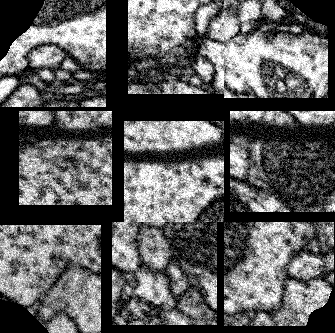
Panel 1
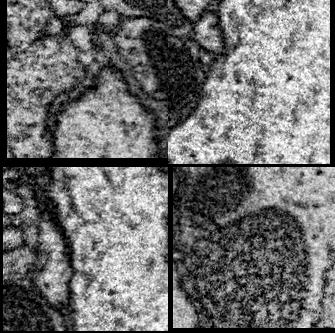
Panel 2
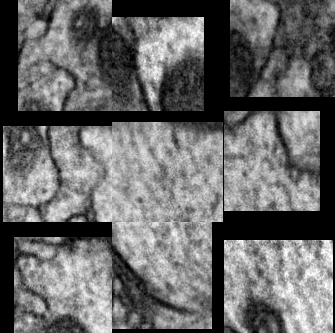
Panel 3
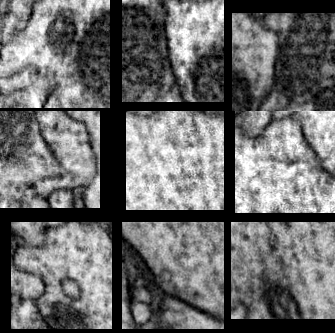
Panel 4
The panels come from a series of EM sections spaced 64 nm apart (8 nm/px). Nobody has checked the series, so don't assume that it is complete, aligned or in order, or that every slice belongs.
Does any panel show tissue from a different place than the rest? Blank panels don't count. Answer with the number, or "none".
2

